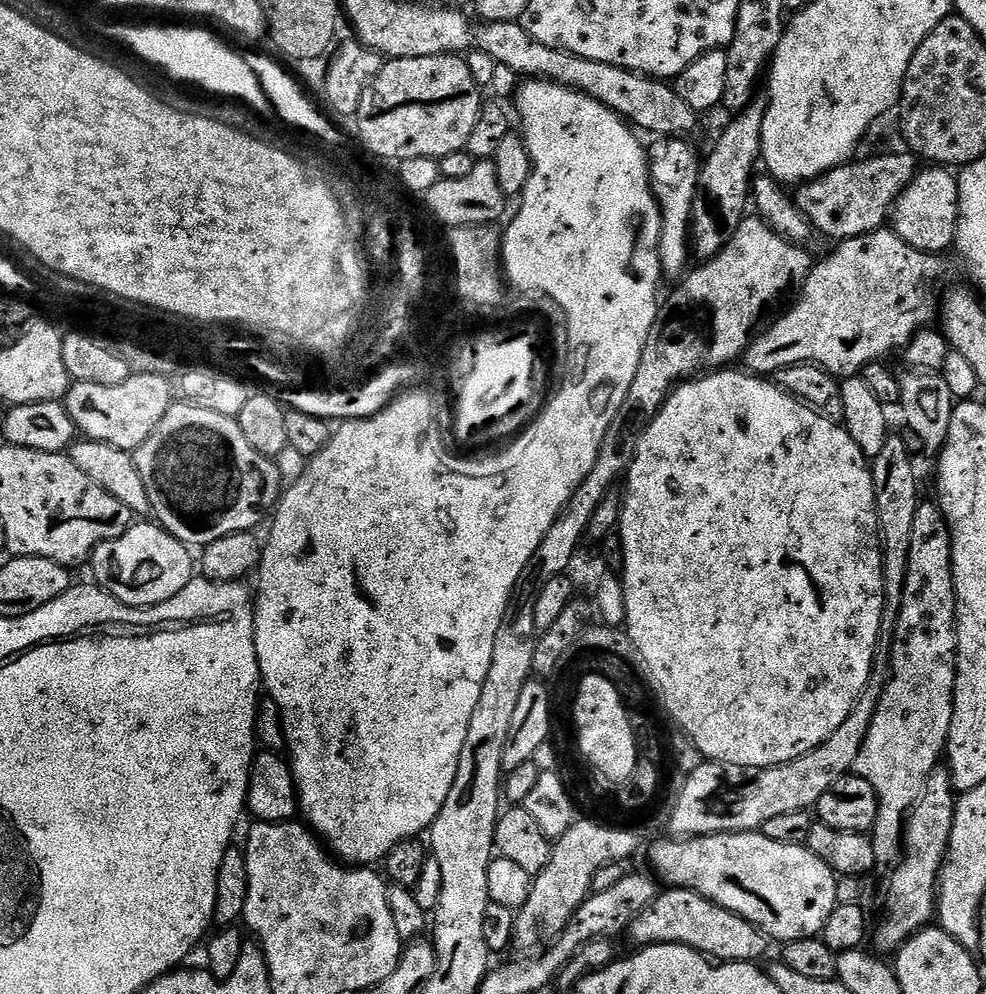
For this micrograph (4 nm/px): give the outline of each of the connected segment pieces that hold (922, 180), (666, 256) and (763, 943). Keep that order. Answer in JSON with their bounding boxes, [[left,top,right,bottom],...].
[[890,166,960,255],[648,138,702,278],[626,887,770,962]]

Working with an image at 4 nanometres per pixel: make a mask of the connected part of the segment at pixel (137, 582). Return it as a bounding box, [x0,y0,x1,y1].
[90,522,194,608]

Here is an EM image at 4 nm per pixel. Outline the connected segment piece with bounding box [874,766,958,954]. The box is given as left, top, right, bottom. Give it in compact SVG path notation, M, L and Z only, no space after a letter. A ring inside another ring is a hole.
M937 766L920 792L920 799L916 802L916 807L908 814L904 826L904 840L902 843L902 855L900 863L891 869L892 881L888 884L888 893L884 896L884 917L880 920L880 925L875 925L874 940L881 948L879 951L884 954L895 953L896 949L904 944L915 932L921 928L927 928L934 920L934 901L936 890L940 883L940 867L944 864L944 855L948 853L948 843L950 842L950 830L954 826L954 810L958 796L952 787L952 773L947 767Z

